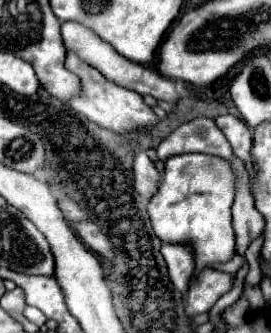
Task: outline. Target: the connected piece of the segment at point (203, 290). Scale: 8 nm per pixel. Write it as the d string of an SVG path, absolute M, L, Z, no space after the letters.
M204 268L198 272L196 280L190 282L186 294L186 316L196 316L202 312L210 312L216 300L232 288L232 274L218 272L212 268Z

